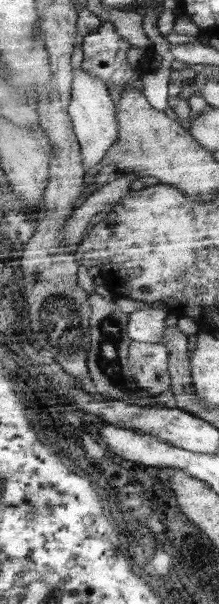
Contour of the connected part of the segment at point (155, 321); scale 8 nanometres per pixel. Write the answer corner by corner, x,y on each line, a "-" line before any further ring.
150,303
148,308
129,313
129,325
126,331
129,338
140,343
161,343
163,341
164,319
169,312
156,303

